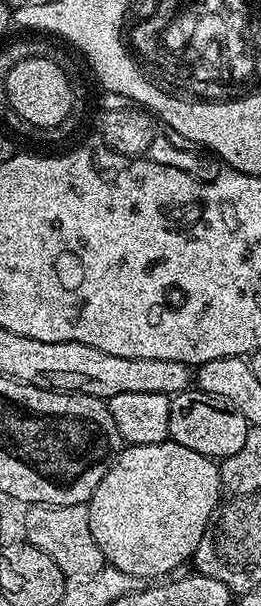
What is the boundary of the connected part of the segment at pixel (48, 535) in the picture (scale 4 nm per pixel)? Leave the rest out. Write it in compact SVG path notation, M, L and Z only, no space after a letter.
M29 505L26 511L27 542L38 551L46 551L63 571L65 578L79 579L98 575L106 568L106 562L94 535L90 535L90 515L83 505Z

